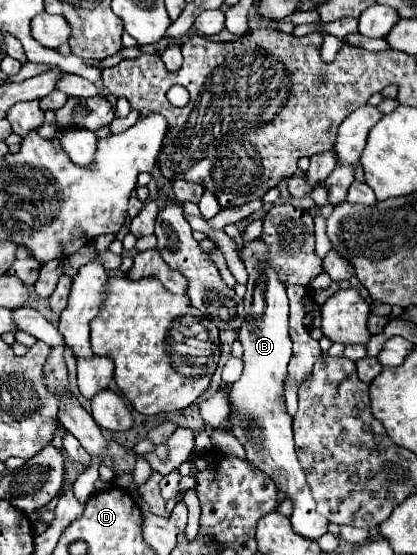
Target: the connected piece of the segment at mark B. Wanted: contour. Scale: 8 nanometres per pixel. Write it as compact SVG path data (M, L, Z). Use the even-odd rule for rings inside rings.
M262 239L244 241L240 255L248 271L248 291L244 295L246 321L238 331L244 347L244 373L230 391L232 401L232 433L246 449L248 461L272 477L276 487L292 499L292 529L306 539L320 539L328 531L328 521L316 511L316 501L306 483L304 469L298 463L292 437L292 417L286 413L282 399L282 383L286 379L286 365L292 357L292 341L288 337L288 297L286 287L268 265L268 245Z

